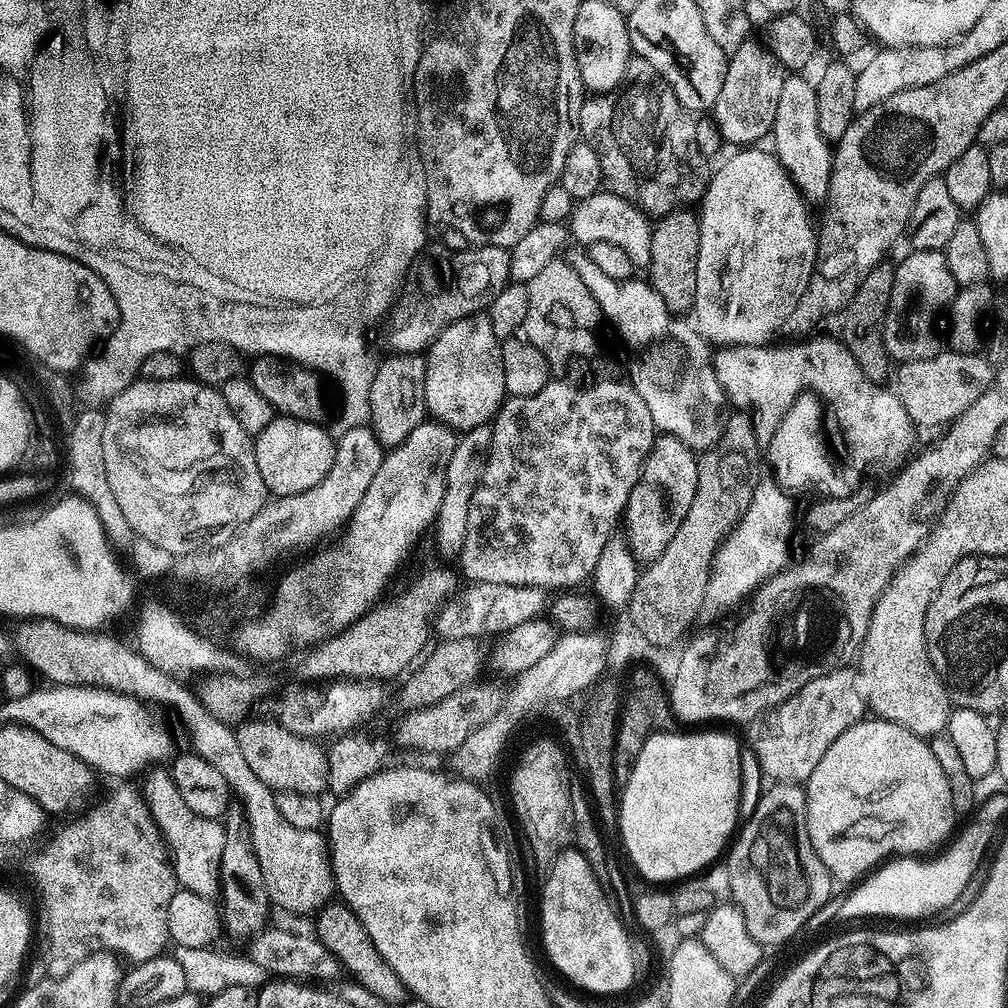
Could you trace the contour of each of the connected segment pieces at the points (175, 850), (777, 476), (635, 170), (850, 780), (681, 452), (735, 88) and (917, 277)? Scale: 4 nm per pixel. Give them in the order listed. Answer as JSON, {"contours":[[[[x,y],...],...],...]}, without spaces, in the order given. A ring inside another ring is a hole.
{"contours":[[[[156,766],[147,773],[148,782],[143,786],[148,808],[156,819],[165,841],[170,845],[170,856],[174,861],[176,882],[180,888],[190,890],[194,894],[215,897],[220,887],[220,863],[222,862],[222,846],[226,834],[220,820],[202,818],[202,814],[194,814],[182,794],[178,794],[178,786],[174,786],[171,771]]],[[[807,390],[802,391],[799,393],[799,395],[796,396],[794,402],[791,403],[791,405],[787,408],[786,414],[783,415],[782,422],[779,423],[779,426],[775,428],[774,434],[771,436],[771,440],[766,445],[766,460],[768,463],[768,460],[774,470],[773,477],[779,486],[787,491],[795,492],[794,490],[816,490],[820,493],[819,495],[830,497],[830,498],[838,498],[838,497],[850,497],[857,493],[857,488],[860,484],[860,474],[856,467],[850,466],[847,468],[847,470],[844,470],[842,468],[836,468],[831,456],[830,452],[828,450],[828,446],[826,444],[826,436],[824,434],[824,416],[826,420],[826,412],[824,409],[823,401],[820,399],[818,395],[814,392],[809,392]]],[[[633,58],[626,66],[626,74],[615,92],[605,92],[585,99],[580,108],[580,131],[583,143],[592,147],[602,166],[603,187],[615,196],[639,208],[652,218],[659,218],[695,205],[703,200],[710,175],[709,157],[704,156],[695,137],[695,119],[683,108],[674,90],[650,66],[650,62]]],[[[865,718],[860,723],[850,726],[850,730],[842,733],[834,742],[834,746],[830,746],[830,750],[826,750],[826,754],[822,754],[822,762],[818,762],[818,766],[814,766],[814,774],[810,774],[810,778],[806,782],[806,791],[808,794],[810,842],[814,846],[818,858],[822,858],[826,870],[832,876],[833,881],[836,882],[840,882],[840,880],[859,881],[861,877],[872,872],[881,862],[887,861],[897,854],[924,854],[927,848],[932,848],[935,844],[940,843],[940,845],[943,845],[953,835],[952,820],[954,820],[954,813],[951,806],[950,788],[947,784],[946,775],[942,772],[942,768],[938,766],[934,754],[931,753],[929,741],[889,720]]],[[[660,434],[652,443],[650,454],[642,466],[642,474],[634,490],[630,490],[622,517],[623,539],[633,559],[641,565],[654,563],[662,550],[670,546],[674,534],[678,534],[678,526],[682,526],[682,518],[686,518],[698,488],[697,459],[697,453],[688,448],[686,442],[673,436]]],[[[755,38],[744,40],[738,50],[731,52],[722,91],[710,109],[724,142],[736,144],[732,146],[752,146],[771,133],[785,75],[786,69],[771,47],[764,45],[763,48]]],[[[915,250],[909,251],[909,256],[901,264],[895,265],[894,290],[890,290],[890,302],[884,312],[884,341],[886,350],[893,361],[905,364],[906,362],[918,362],[922,358],[934,358],[942,351],[942,321],[946,313],[952,307],[958,285],[950,274],[950,266],[946,262],[943,251]]]]}

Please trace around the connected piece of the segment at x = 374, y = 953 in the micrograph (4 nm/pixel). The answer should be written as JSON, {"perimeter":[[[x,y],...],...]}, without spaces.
{"perimeter":[[[329,902],[320,909],[315,917],[316,929],[314,935],[317,940],[334,954],[334,958],[339,962],[341,969],[356,983],[366,986],[370,994],[375,994],[382,998],[382,1002],[390,1002],[393,1006],[400,1006],[404,999],[409,999],[410,993],[408,987],[398,978],[396,971],[378,954],[378,946],[370,942],[370,934],[366,934],[366,926],[352,911],[348,909],[347,904],[343,902]]]}

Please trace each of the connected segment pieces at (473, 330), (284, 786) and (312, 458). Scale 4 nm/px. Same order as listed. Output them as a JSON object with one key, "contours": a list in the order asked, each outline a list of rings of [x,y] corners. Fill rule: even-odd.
{"contours":[[[[487,311],[475,312],[472,316],[458,318],[426,349],[426,378],[424,379],[424,407],[433,421],[445,424],[448,428],[463,434],[474,426],[489,423],[500,411],[506,399],[504,375],[502,374],[501,340],[490,326]]],[[[249,718],[242,724],[235,725],[234,731],[238,738],[238,746],[242,750],[242,754],[246,758],[246,762],[250,766],[250,770],[254,770],[254,774],[258,774],[258,778],[262,778],[262,782],[266,782],[266,786],[270,786],[273,793],[285,792],[286,790],[294,790],[298,794],[310,794],[311,796],[320,796],[328,792],[328,753],[323,747],[319,748],[317,741],[311,736],[299,736],[290,730],[286,730],[286,726],[280,724],[279,719],[272,720],[256,720],[257,718]]],[[[277,415],[254,437],[258,474],[262,474],[262,482],[273,497],[302,494],[326,478],[326,470],[334,463],[336,440],[327,427],[320,427],[324,426],[311,420]]]]}

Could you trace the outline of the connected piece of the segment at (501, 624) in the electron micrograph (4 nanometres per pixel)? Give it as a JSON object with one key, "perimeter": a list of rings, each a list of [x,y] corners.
{"perimeter":[[[468,582],[458,594],[448,598],[440,605],[434,616],[434,632],[440,640],[466,638],[476,640],[480,636],[489,638],[501,632],[509,632],[522,622],[530,622],[541,615],[545,589],[534,586],[506,586],[502,582]]]}

